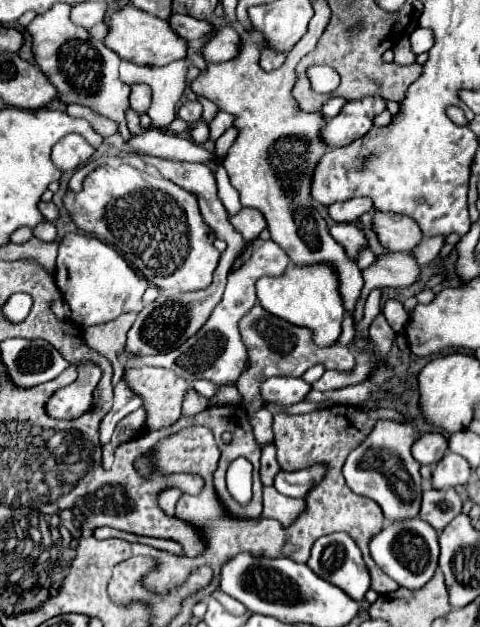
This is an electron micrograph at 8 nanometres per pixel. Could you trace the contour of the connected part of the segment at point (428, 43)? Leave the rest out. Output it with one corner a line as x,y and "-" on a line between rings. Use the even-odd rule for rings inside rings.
418,26
412,32
412,52
422,54
422,52
428,52
432,46
434,46
434,36
430,34
430,30

